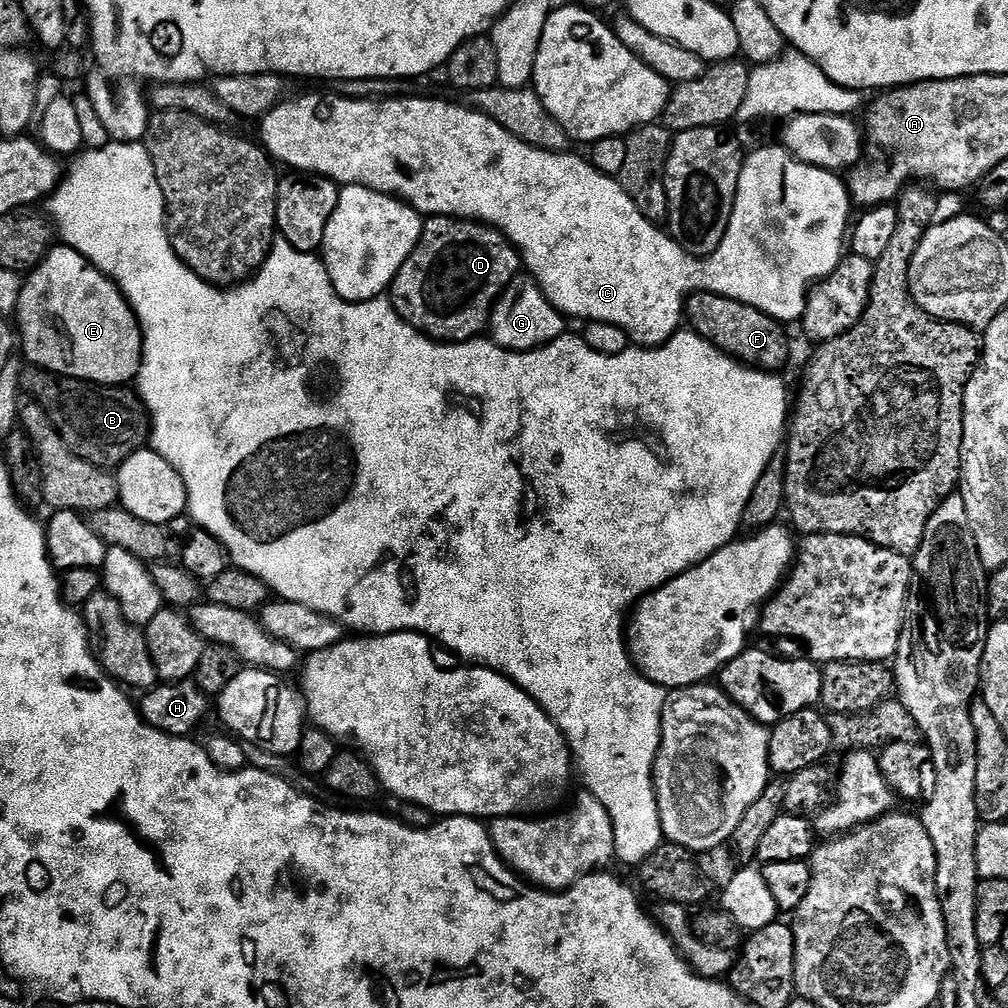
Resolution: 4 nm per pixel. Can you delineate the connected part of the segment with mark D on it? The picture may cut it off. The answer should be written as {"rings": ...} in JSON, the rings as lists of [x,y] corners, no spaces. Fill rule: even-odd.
{"rings":[[[429,216],[424,220],[418,246],[392,280],[390,299],[396,313],[411,328],[418,329],[431,340],[462,344],[465,340],[477,339],[483,333],[480,331],[489,327],[494,306],[512,279],[521,275],[521,272],[520,253],[502,232],[474,220],[461,220],[455,216]]]}

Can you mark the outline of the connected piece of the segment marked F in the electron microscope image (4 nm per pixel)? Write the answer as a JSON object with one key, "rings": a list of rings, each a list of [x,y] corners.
{"rings":[[[695,292],[688,298],[686,320],[691,331],[706,338],[706,342],[710,342],[718,351],[725,352],[733,360],[739,360],[742,364],[755,366],[761,370],[780,370],[776,368],[782,367],[788,360],[788,336],[784,333],[785,325],[770,314],[766,314],[761,308],[755,308],[741,300],[726,298],[722,294],[713,292]]]}

